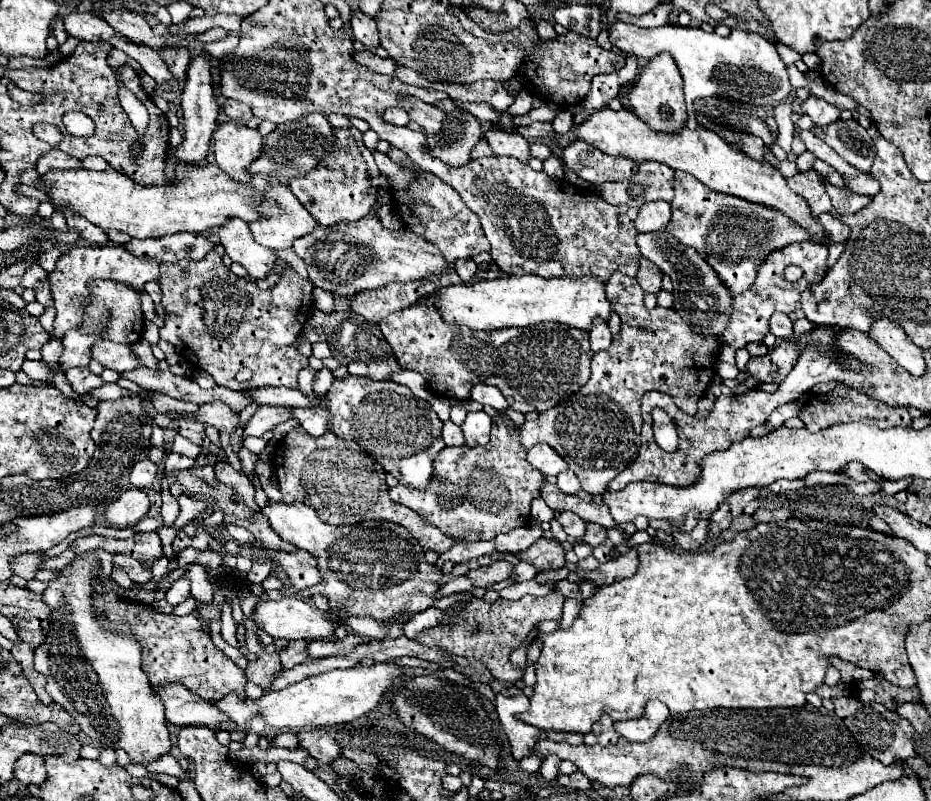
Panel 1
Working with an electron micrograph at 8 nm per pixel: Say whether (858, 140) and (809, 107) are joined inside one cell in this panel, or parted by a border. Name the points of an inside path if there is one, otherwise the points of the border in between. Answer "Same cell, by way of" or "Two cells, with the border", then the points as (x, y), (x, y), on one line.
Two cells, with the border (813, 125), (817, 125), (818, 127), (825, 127), (826, 125), (830, 125), (830, 123), (835, 123), (836, 121), (838, 121), (839, 118), (841, 118)

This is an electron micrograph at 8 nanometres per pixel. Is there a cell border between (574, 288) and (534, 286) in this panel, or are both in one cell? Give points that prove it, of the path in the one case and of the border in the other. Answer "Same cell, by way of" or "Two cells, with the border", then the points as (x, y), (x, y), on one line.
Same cell, by way of (537, 295)

